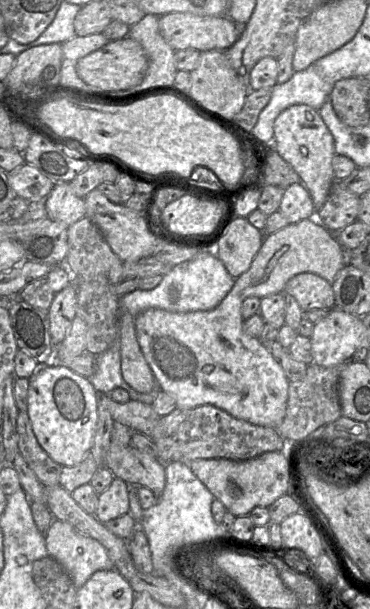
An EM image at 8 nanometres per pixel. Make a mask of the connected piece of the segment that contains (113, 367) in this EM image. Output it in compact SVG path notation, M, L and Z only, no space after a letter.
M119 339L117 344L112 345L102 354L96 356L96 369L89 380L99 395L109 395L114 389L123 388L129 393L131 399L151 406L157 396L157 392L160 390L139 393L125 382L121 373Z

